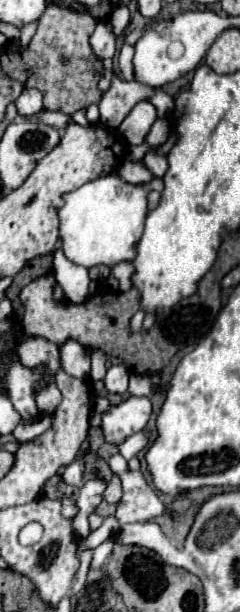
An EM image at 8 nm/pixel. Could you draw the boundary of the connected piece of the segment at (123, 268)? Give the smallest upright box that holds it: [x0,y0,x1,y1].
[112,263,134,291]

